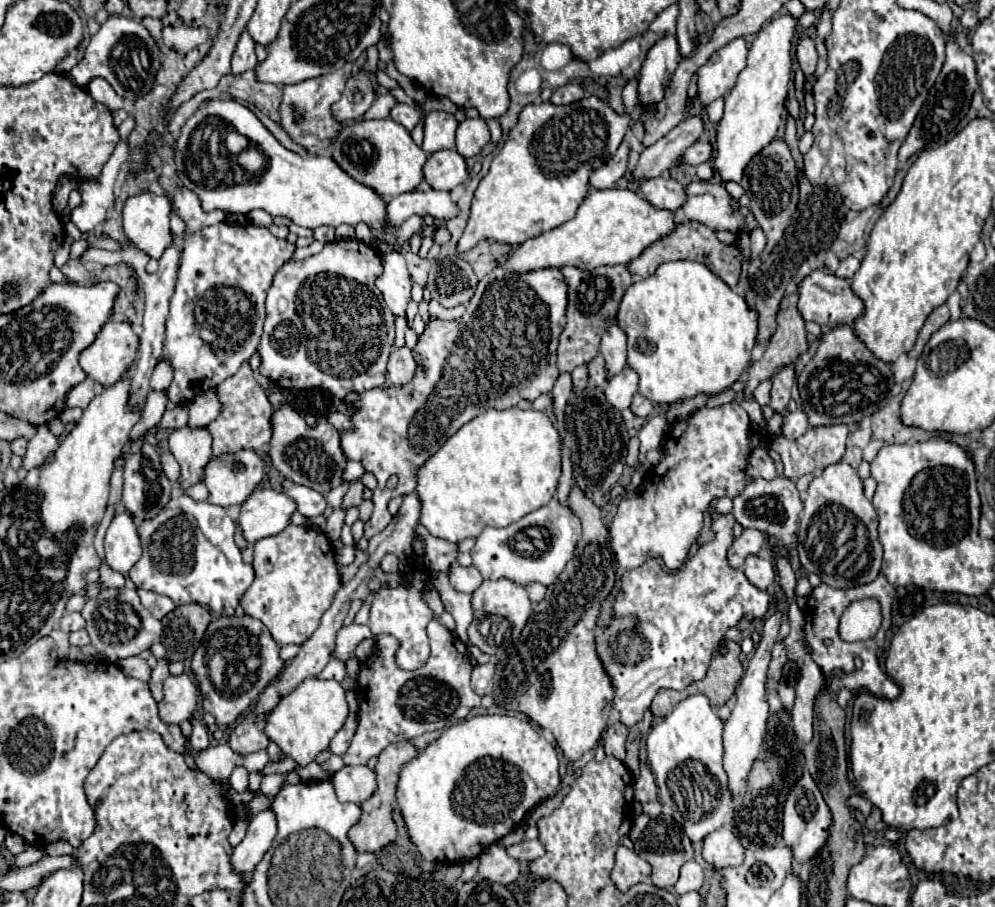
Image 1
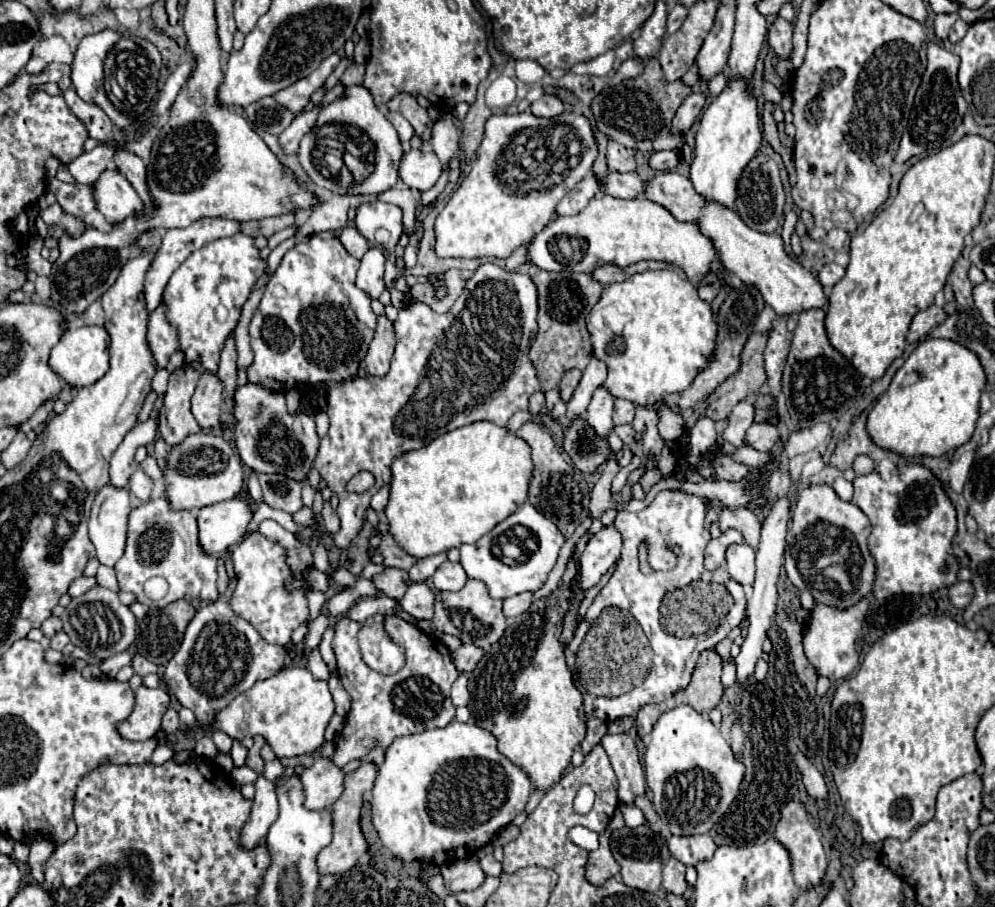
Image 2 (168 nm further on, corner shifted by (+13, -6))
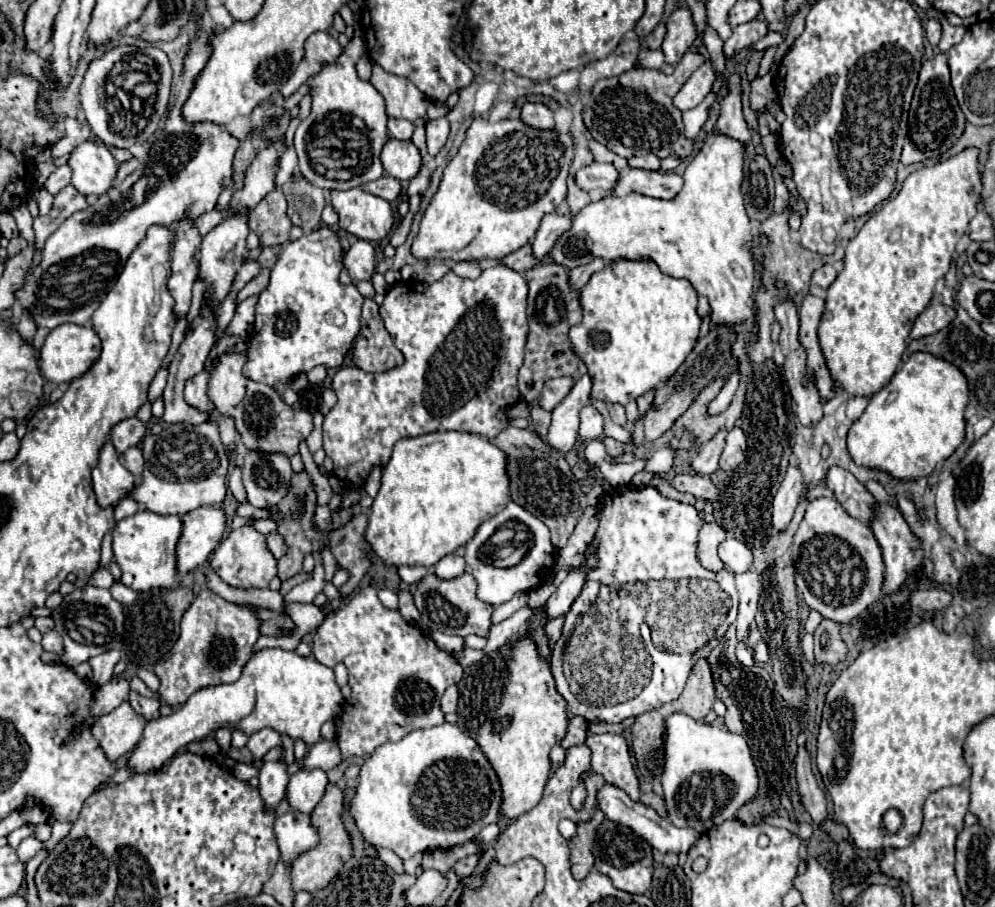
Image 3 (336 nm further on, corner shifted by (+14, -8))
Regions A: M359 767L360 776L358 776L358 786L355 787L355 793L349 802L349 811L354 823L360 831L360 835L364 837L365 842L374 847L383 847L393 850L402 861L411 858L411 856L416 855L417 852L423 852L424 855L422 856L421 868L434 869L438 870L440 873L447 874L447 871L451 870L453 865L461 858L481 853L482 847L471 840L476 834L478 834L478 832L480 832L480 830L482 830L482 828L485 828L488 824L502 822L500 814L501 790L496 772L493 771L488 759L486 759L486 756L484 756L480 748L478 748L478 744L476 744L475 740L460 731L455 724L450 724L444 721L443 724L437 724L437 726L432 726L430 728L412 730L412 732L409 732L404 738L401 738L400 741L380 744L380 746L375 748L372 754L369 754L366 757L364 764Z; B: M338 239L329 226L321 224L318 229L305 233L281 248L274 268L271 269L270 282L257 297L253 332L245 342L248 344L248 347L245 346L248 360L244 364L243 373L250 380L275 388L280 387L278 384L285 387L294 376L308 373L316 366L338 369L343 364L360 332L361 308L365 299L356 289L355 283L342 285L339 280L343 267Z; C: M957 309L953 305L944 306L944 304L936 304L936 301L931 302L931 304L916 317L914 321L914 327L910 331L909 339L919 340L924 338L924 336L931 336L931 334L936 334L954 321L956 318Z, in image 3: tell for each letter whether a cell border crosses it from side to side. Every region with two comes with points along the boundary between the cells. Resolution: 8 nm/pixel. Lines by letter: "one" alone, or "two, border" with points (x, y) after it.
A: two, border (470, 841), (451, 847), (423, 852)
B: one
C: one

